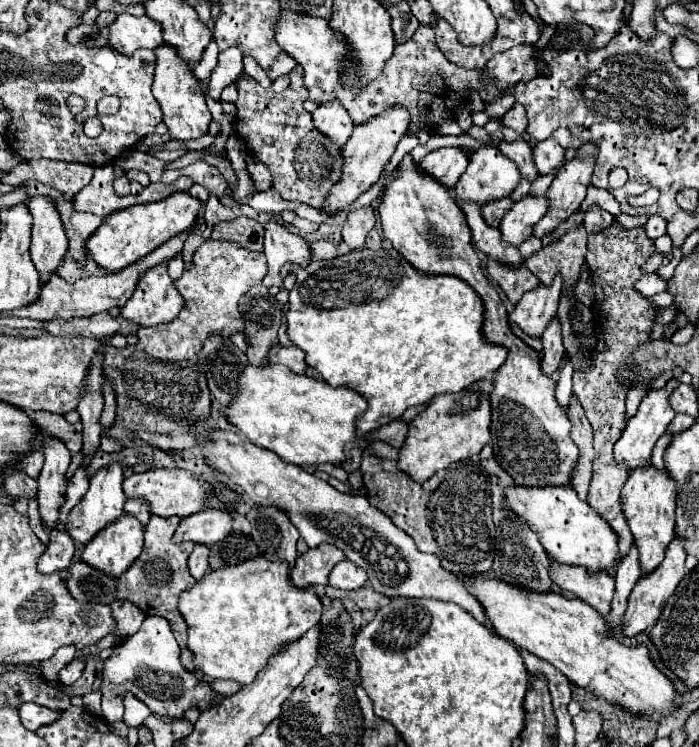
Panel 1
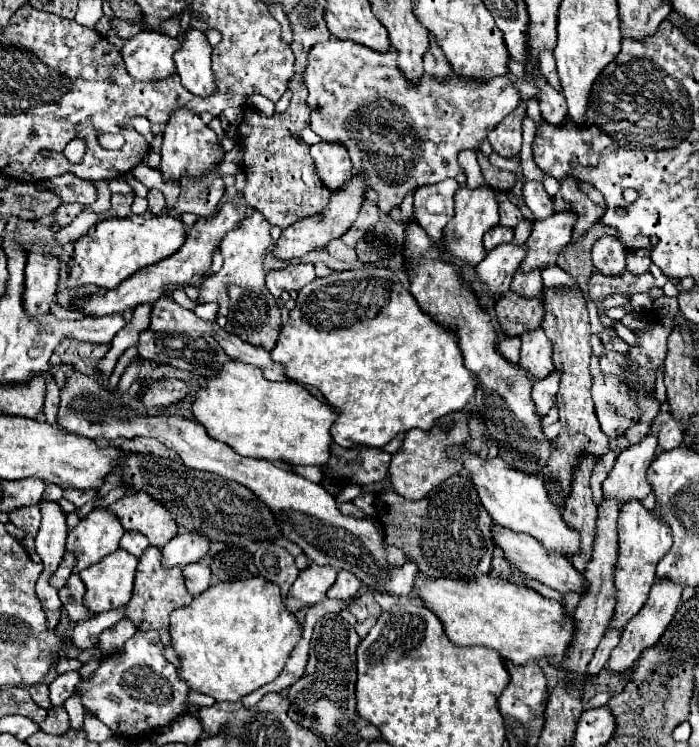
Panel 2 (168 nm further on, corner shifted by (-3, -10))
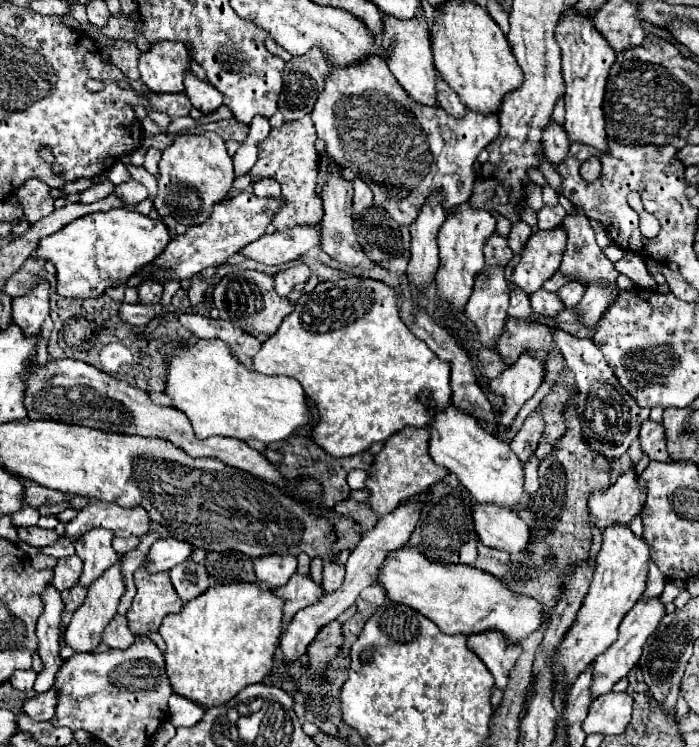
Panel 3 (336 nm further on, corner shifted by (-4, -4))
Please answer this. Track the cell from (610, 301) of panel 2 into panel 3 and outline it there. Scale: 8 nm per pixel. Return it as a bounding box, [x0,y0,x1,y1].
[558,282,586,308]

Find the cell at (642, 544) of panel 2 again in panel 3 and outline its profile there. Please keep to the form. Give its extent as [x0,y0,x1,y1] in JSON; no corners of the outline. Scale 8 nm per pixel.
[554,524,652,684]

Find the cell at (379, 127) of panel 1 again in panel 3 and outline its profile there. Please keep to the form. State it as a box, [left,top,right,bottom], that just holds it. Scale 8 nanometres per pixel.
[240,224,322,264]

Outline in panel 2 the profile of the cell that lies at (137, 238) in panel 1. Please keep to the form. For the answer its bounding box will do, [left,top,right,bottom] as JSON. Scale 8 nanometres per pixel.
[67,216,185,290]

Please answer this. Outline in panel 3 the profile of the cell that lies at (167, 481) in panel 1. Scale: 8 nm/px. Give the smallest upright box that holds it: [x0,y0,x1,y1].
[66,500,152,540]

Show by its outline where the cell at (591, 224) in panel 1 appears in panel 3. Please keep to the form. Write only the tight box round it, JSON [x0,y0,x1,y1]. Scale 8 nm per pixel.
[576,282,618,328]

